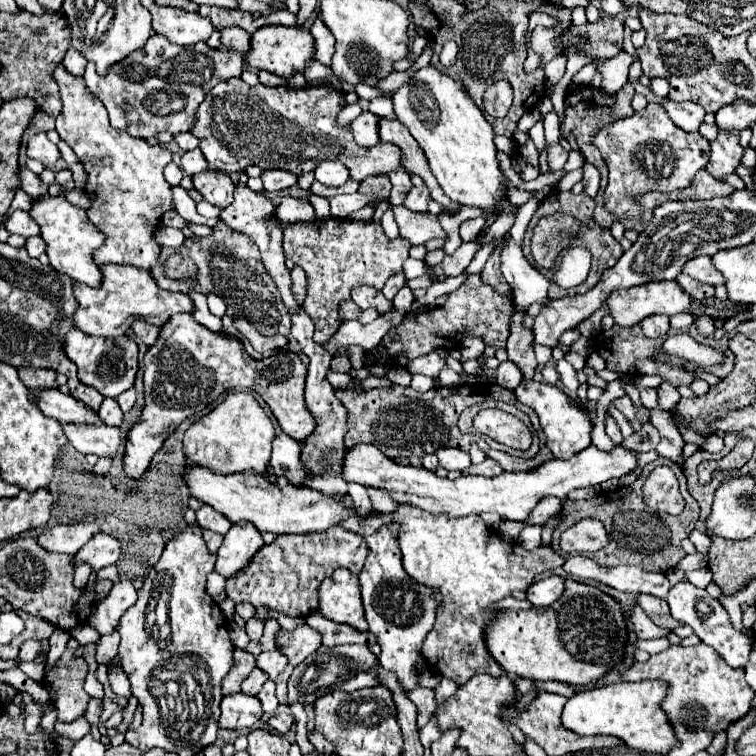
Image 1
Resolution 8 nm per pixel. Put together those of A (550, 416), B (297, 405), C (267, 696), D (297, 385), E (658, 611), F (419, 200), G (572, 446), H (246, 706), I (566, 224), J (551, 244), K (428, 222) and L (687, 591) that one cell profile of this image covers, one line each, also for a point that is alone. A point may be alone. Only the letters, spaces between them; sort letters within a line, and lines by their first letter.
A G
B D
C
E
F
H
I J
K
L

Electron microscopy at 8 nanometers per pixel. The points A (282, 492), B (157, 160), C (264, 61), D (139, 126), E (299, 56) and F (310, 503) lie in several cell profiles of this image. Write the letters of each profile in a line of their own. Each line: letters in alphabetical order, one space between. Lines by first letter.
A F
B
C E
D

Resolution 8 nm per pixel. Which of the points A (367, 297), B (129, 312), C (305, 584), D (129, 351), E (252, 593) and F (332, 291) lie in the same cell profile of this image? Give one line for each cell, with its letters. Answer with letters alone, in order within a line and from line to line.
A
B
C E
D
F

